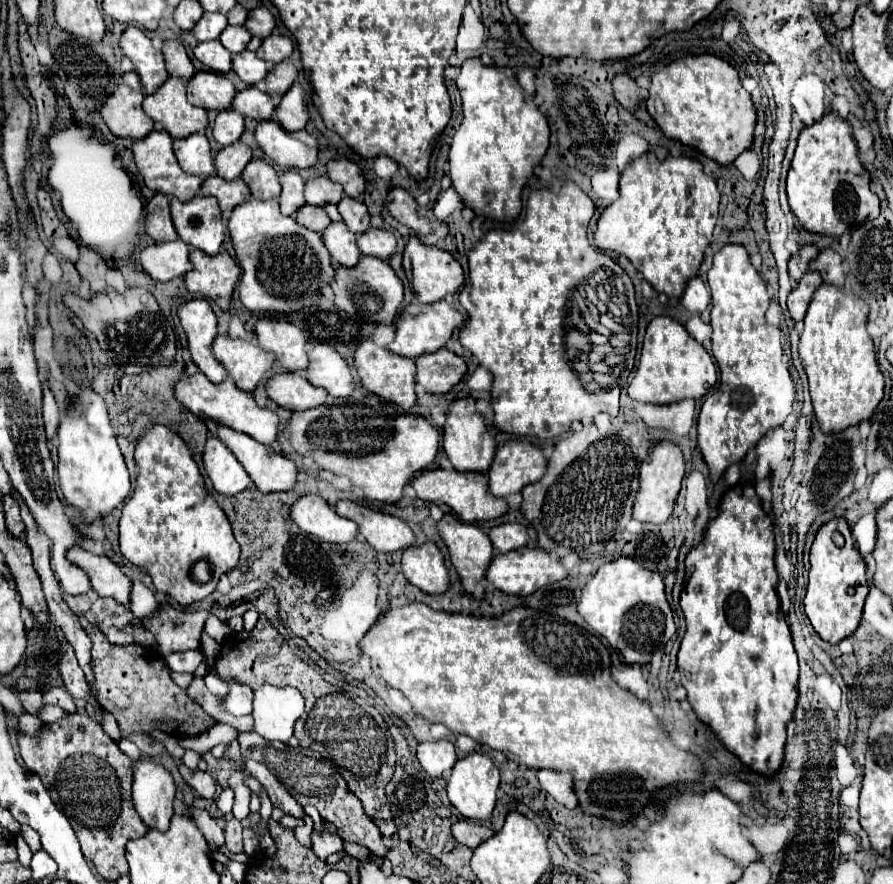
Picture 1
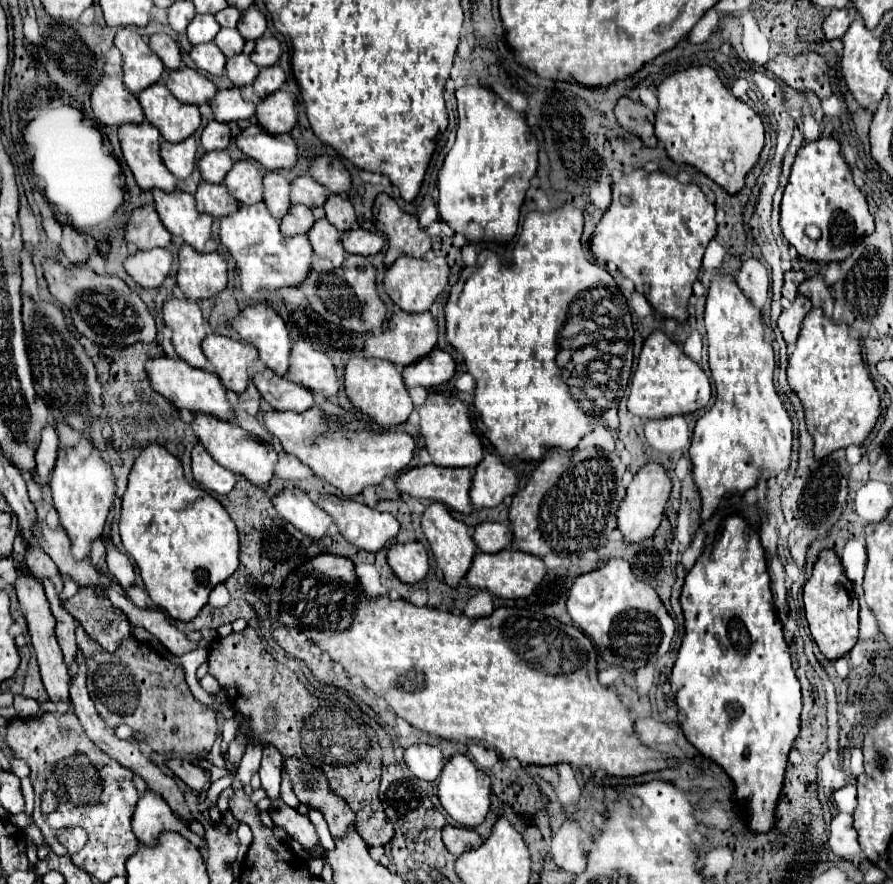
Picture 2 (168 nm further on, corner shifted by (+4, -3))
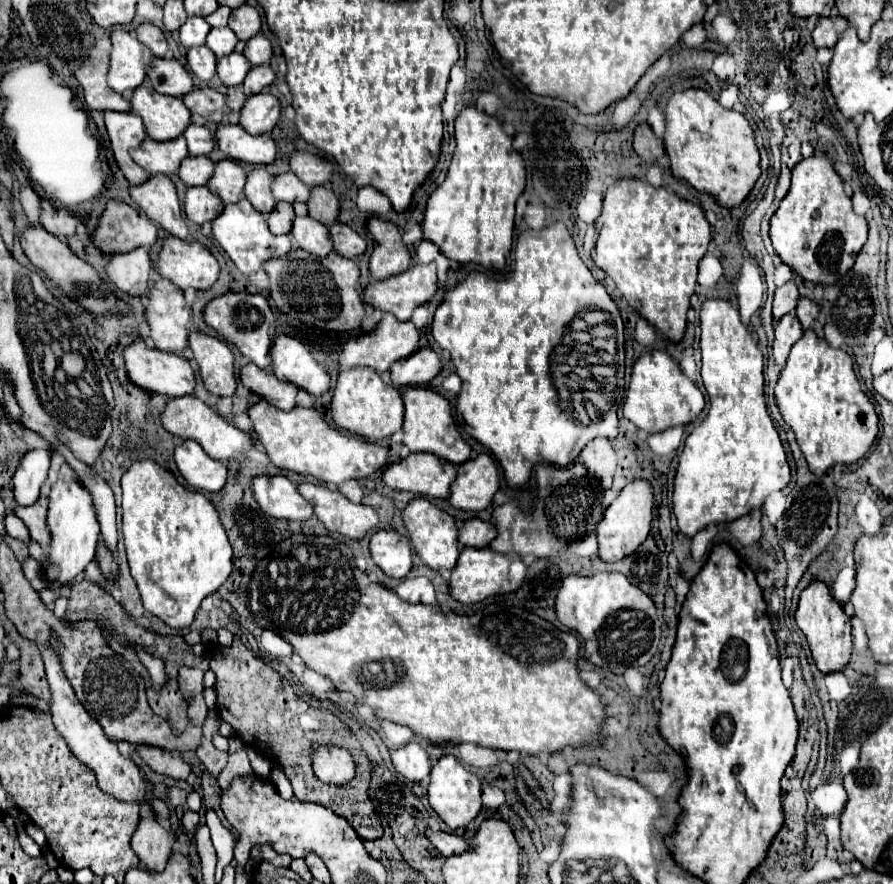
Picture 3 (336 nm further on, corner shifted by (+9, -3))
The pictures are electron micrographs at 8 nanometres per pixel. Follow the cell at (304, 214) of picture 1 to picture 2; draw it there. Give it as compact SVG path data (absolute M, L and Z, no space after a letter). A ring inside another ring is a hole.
M292 205L290 211L282 217L280 221L280 229L284 235L294 237L294 235L304 235L312 229L312 225L316 223L312 211L308 207L302 205Z

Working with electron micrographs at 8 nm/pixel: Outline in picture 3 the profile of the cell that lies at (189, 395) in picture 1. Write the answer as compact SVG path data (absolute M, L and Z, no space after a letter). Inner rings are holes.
M133 341L129 347L125 347L123 357L125 357L125 367L127 367L129 379L135 385L139 385L141 389L151 391L151 393L159 393L159 395L167 395L167 397L183 397L183 395L193 393L195 373L193 373L187 359L183 359L175 353L165 353L159 349L147 349L143 341Z

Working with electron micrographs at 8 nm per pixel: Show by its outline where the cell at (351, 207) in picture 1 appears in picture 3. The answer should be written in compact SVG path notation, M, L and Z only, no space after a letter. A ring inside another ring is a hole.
M313 187L307 201L309 217L321 223L333 223L339 213L339 201L327 187Z

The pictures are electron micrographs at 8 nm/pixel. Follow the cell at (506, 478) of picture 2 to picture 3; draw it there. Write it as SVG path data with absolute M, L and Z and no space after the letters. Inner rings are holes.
M481 453L477 459L469 459L457 467L457 477L451 483L451 493L447 501L455 509L481 511L491 503L497 489L497 467L487 453Z

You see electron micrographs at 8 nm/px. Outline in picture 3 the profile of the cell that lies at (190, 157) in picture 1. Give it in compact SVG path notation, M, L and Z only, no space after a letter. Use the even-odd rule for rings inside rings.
M183 137L171 141L153 141L145 139L137 149L131 151L131 157L147 171L147 173L177 173L177 167L187 157L187 143Z

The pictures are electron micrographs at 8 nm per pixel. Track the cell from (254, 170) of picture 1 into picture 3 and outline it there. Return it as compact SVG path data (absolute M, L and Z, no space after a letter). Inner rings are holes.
M221 159L215 163L215 171L207 183L207 187L223 201L223 203L237 203L243 195L245 185L245 169L233 159Z

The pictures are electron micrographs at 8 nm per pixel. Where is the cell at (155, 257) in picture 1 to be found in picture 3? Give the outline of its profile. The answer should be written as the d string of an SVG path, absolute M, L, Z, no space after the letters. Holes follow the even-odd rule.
M137 247L129 253L115 253L109 259L105 273L117 289L131 297L141 297L149 285L151 269L149 249Z

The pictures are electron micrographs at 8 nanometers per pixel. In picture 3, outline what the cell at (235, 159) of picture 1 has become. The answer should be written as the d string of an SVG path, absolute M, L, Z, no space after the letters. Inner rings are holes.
M185 157L181 167L179 167L179 179L185 183L185 187L195 187L195 185L207 185L209 175L213 175L215 163L207 157Z

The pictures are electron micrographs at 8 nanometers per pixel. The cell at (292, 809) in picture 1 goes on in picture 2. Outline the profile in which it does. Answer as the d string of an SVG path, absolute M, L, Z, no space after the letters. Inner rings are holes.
M272 799L270 817L274 825L286 829L286 833L296 839L304 849L312 849L318 843L318 835L308 817L300 815L296 809L288 807L282 799Z

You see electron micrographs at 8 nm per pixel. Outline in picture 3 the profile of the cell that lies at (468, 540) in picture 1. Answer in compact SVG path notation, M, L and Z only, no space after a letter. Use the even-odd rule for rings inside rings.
M411 499L409 505L403 509L401 519L405 523L405 529L409 533L409 541L415 549L415 553L421 557L421 561L439 571L439 569L453 569L457 559L459 559L459 541L457 541L457 527L455 527L455 519L441 511L439 507L435 507L433 503L429 503L427 499Z

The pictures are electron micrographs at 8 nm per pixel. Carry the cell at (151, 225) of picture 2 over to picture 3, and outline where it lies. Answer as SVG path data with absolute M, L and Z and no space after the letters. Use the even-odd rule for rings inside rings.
M109 199L91 239L103 253L127 253L135 247L153 245L157 239L157 227L149 217L141 215L141 211Z

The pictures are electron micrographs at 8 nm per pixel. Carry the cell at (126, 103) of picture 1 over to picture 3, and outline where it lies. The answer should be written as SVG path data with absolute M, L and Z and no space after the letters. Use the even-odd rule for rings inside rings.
M91 47L87 61L75 71L75 77L85 93L85 101L91 109L97 111L129 113L131 103L107 87L107 69L109 69L109 53Z

